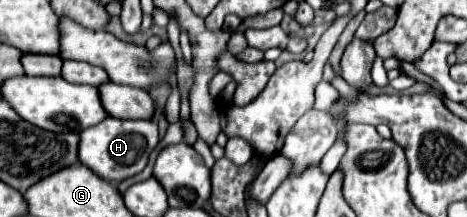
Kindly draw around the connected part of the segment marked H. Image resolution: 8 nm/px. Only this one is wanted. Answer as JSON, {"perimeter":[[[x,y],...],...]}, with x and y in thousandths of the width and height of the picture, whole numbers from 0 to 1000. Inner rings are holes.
{"perimeter":[[[229,539],[212,576],[186,585],[173,613],[173,751],[186,760],[199,797],[233,843],[259,843],[272,816],[302,797],[315,770],[319,714],[336,687],[340,613],[332,558],[263,558],[246,539]]]}

